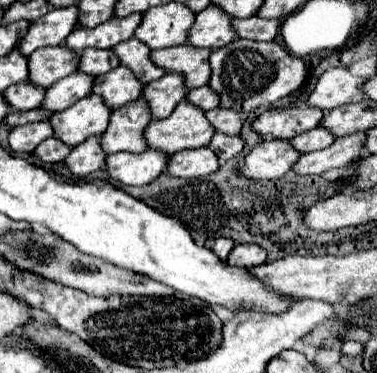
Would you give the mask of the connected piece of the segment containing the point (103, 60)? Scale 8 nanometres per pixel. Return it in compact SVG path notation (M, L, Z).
M85 49L85 51L81 53L79 71L99 77L99 75L111 71L113 67L117 67L119 63L121 63L121 61L119 61L119 57L113 53L113 49Z

